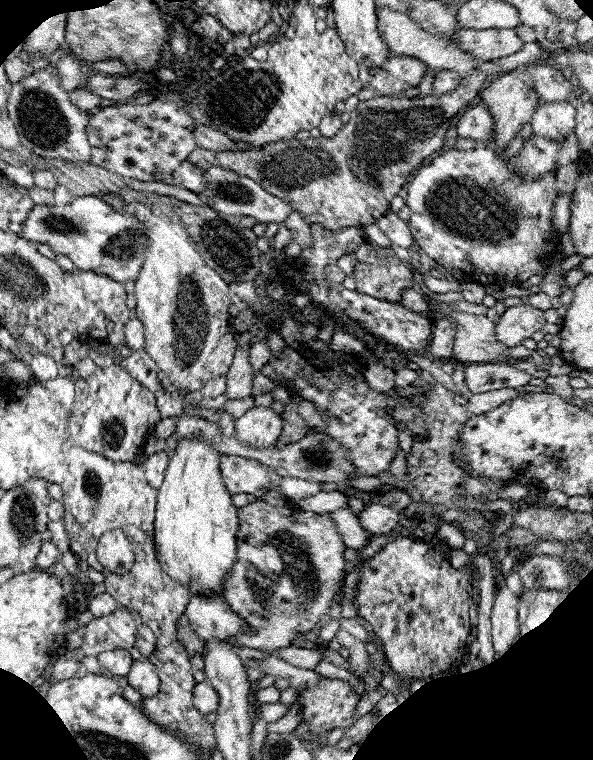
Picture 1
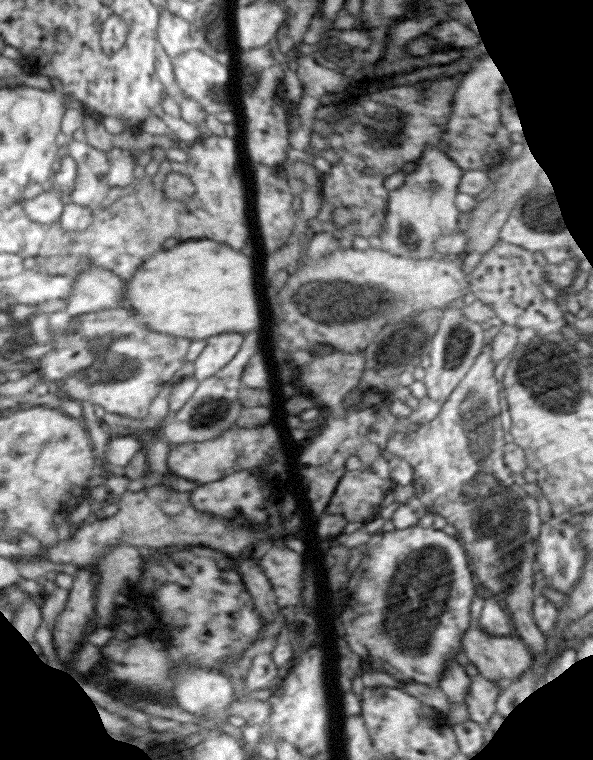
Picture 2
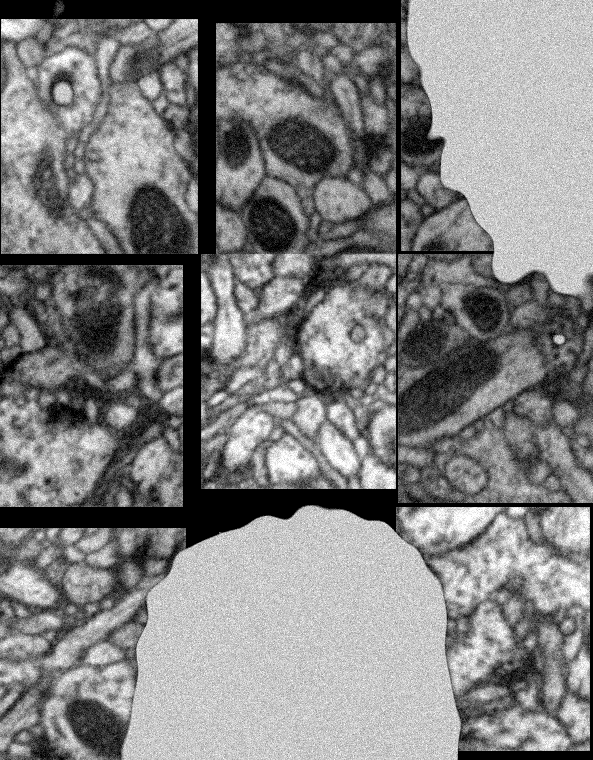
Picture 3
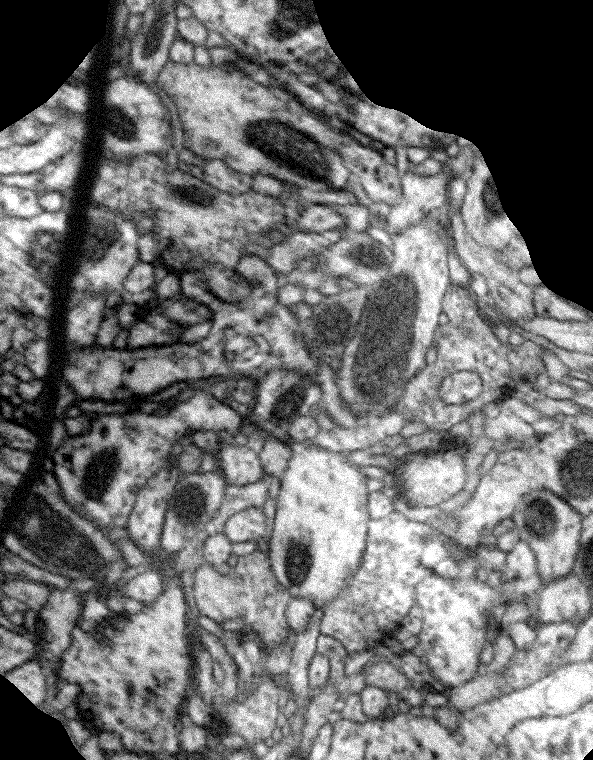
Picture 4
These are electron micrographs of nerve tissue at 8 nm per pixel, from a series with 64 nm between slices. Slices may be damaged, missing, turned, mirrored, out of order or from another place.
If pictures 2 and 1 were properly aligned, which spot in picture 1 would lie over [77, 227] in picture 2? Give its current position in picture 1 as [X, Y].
[157, 641]

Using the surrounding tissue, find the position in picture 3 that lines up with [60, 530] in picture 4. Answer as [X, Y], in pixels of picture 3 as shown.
[106, 317]

